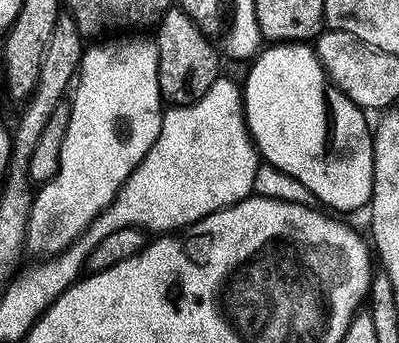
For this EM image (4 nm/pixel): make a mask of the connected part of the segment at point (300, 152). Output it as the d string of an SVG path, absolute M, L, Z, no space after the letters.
M272 43L251 62L252 70L242 81L242 94L244 120L252 134L252 144L265 162L302 183L321 206L329 205L324 207L341 209L344 213L363 210L372 199L372 171L370 133L368 129L360 129L362 111L351 103L335 105L332 102L333 90L324 89L325 74L318 71L315 64L300 65L300 49L296 43Z

